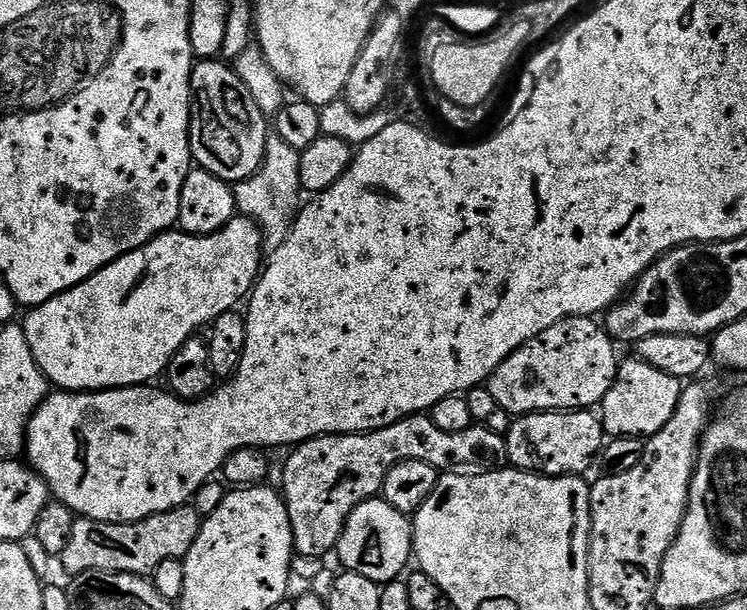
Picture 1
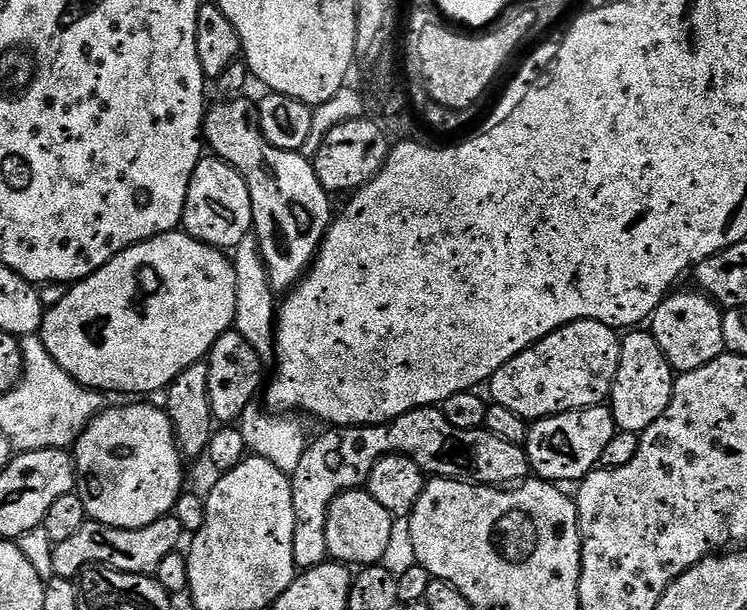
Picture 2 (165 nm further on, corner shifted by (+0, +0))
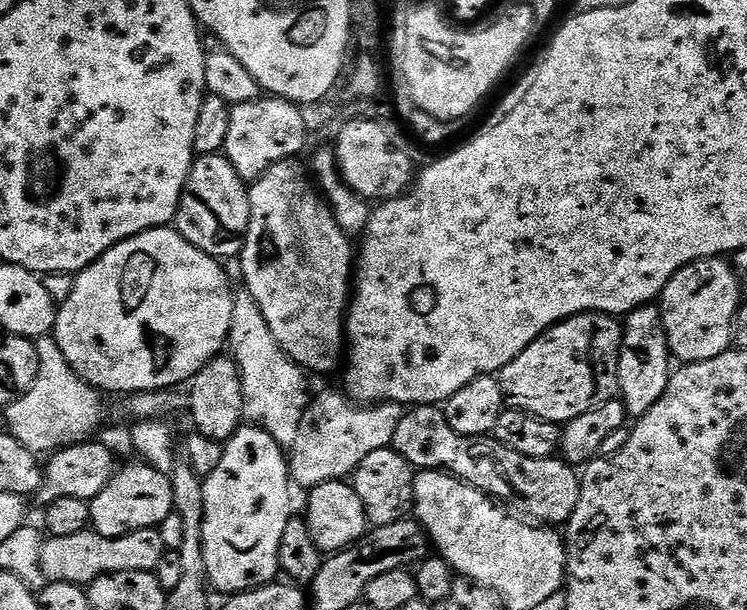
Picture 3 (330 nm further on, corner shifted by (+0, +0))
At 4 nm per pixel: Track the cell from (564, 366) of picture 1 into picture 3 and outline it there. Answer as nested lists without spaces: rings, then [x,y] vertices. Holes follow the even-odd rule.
[[[582,312],[544,332],[514,362],[498,373],[504,399],[511,407],[552,424],[565,425],[582,414],[602,408],[620,387],[618,362],[622,324],[602,312]]]

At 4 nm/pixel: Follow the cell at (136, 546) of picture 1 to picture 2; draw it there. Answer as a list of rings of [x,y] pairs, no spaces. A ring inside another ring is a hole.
[[[175,514],[163,516],[150,522],[150,526],[134,530],[111,528],[96,520],[89,520],[82,526],[82,530],[78,530],[78,534],[74,534],[74,538],[66,538],[66,542],[55,545],[54,577],[76,578],[89,566],[103,566],[139,576],[154,574],[158,566],[162,566],[166,554],[181,547],[180,536],[184,535],[184,527]]]

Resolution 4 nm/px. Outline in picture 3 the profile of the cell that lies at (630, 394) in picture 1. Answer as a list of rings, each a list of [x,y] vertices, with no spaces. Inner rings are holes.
[[[645,306],[629,312],[622,324],[622,343],[620,345],[620,361],[618,362],[618,378],[620,379],[618,396],[623,400],[629,417],[639,418],[648,413],[650,406],[654,406],[654,402],[658,402],[658,398],[662,398],[662,394],[666,394],[668,377],[672,375],[673,371],[674,357],[668,351],[666,330],[662,326],[662,314],[659,307]]]

